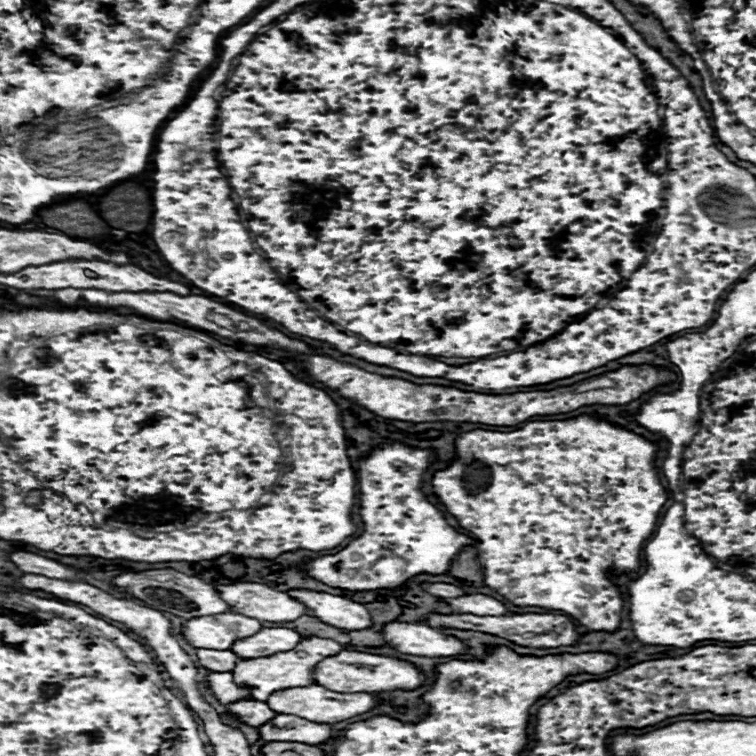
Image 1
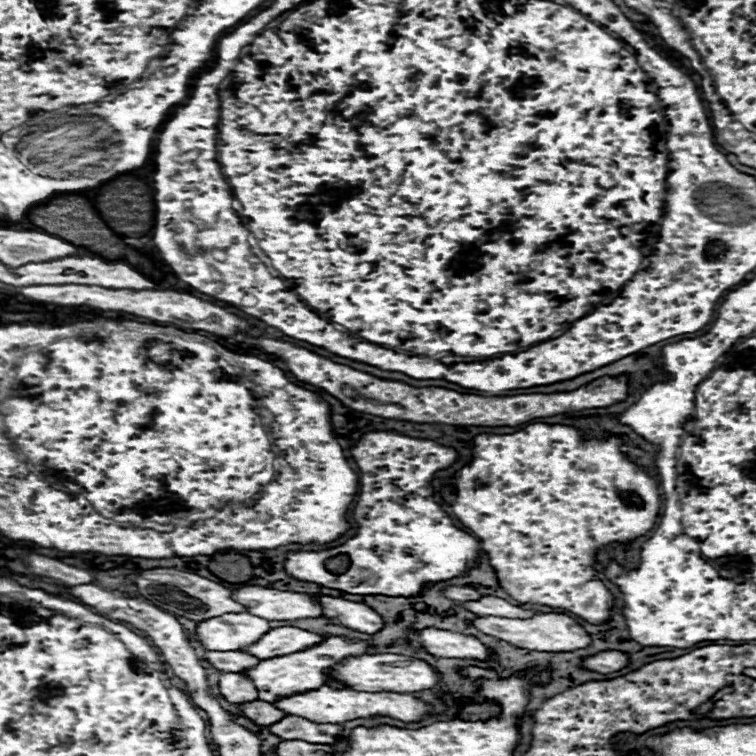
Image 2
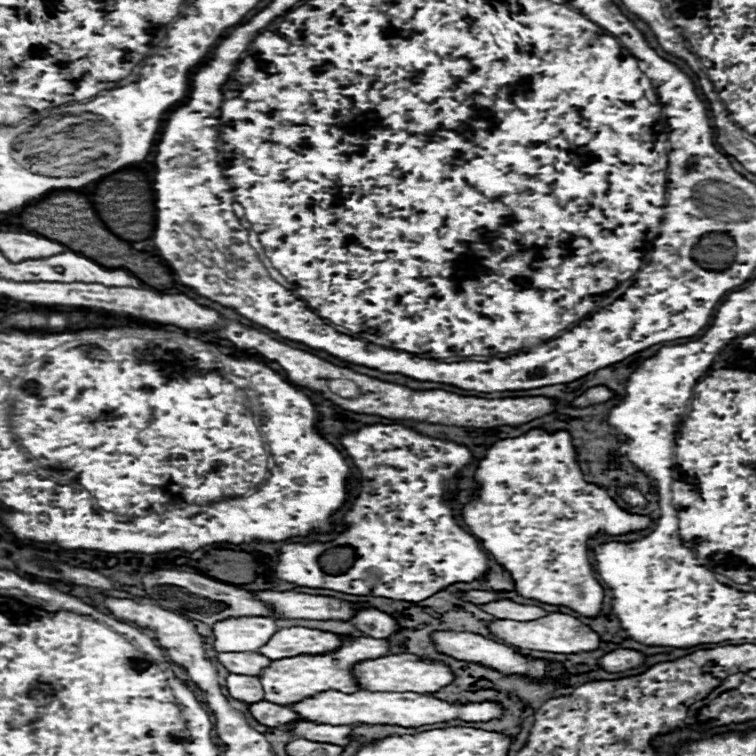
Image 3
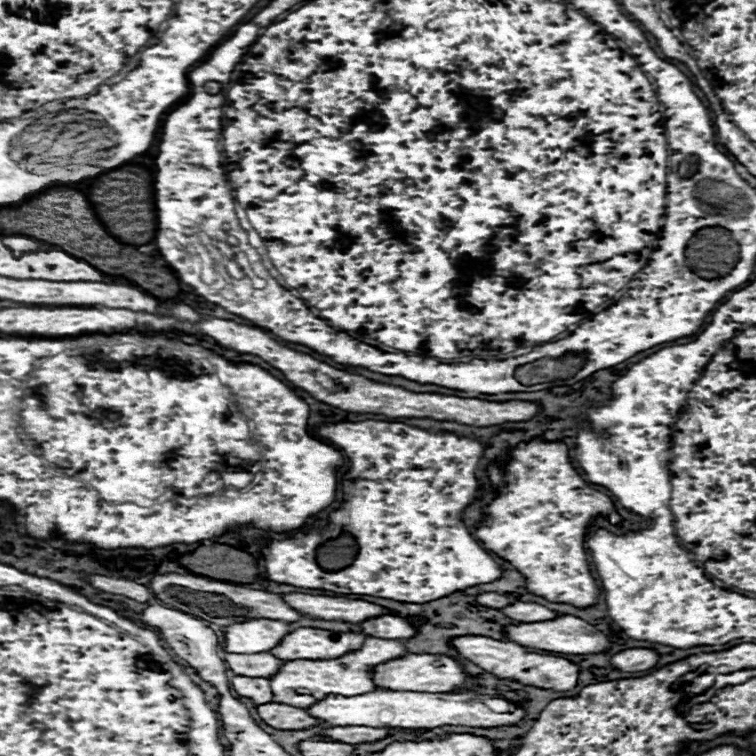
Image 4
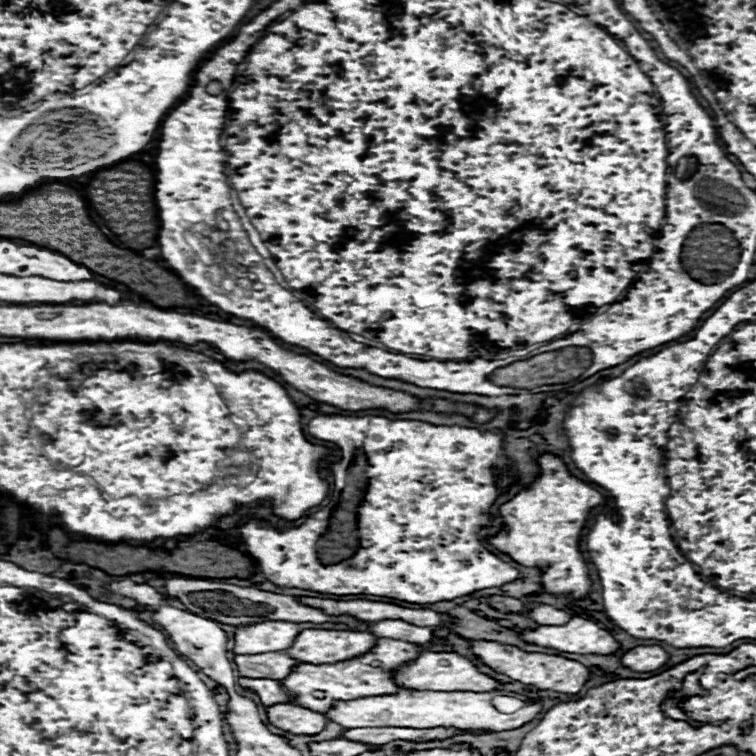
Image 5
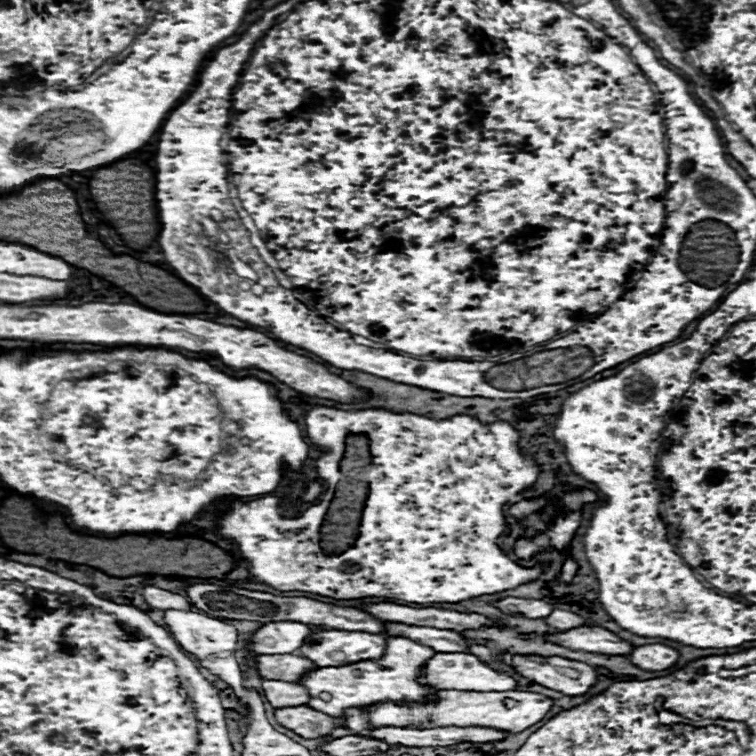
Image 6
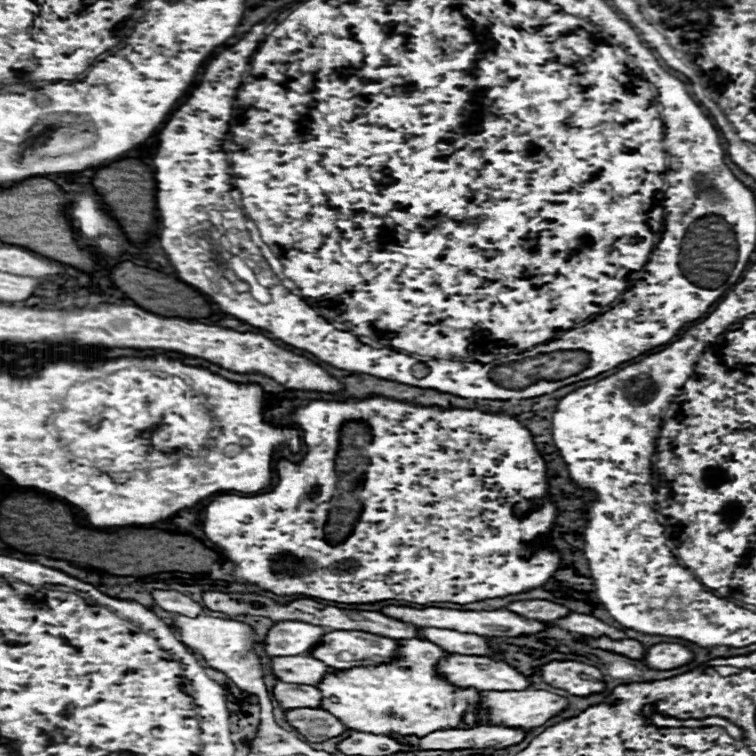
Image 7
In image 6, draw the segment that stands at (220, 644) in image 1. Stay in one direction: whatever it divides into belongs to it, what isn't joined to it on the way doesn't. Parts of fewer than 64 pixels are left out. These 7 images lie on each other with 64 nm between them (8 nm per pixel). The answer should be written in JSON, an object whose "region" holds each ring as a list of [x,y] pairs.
{"region":[[[268,622],[254,634],[248,650],[256,654],[294,654],[310,634],[314,630],[302,622]]]}

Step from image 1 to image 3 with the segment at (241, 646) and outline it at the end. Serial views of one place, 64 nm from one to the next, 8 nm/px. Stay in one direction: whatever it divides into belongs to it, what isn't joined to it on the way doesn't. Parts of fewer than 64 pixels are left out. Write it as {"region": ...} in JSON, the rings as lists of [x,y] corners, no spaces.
{"region":[[[294,626],[278,630],[272,636],[272,640],[266,646],[262,646],[258,652],[272,660],[282,660],[290,656],[316,656],[326,652],[336,652],[336,648],[342,646],[344,638],[356,640],[352,636],[340,636],[332,632]]]}

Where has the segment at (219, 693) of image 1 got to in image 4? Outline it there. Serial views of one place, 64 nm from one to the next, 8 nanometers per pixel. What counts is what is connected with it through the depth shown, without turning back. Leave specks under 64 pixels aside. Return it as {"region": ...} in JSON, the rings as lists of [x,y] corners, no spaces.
{"region":[[[234,676],[232,688],[246,698],[252,698],[256,704],[266,704],[266,700],[274,700],[270,680],[268,678],[248,678],[248,676]]]}

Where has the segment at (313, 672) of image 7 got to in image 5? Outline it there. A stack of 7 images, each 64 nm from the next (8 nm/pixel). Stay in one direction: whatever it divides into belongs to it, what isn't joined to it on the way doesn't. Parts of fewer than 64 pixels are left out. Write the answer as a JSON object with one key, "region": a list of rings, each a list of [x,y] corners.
{"region":[[[266,652],[266,656],[236,656],[234,664],[240,676],[270,676],[272,680],[282,680],[292,672],[294,664],[302,662],[290,660],[282,652]]]}

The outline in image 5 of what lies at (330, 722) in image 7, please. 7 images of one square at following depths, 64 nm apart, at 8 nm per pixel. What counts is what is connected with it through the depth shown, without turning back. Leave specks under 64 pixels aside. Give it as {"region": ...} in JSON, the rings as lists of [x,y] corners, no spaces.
{"region":[[[276,704],[268,708],[268,720],[276,728],[282,728],[292,734],[314,736],[320,734],[330,722],[324,714],[296,706],[296,704]]]}

